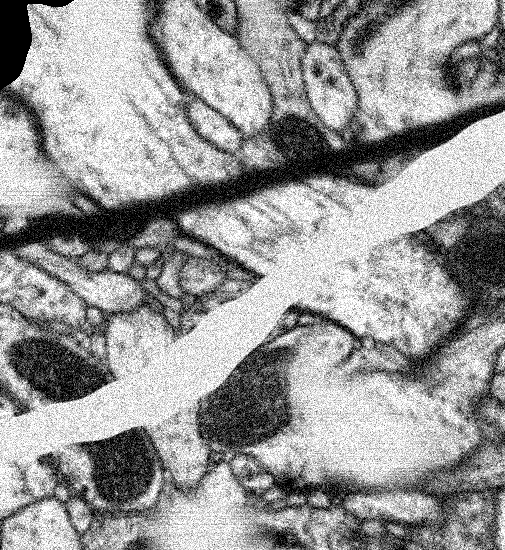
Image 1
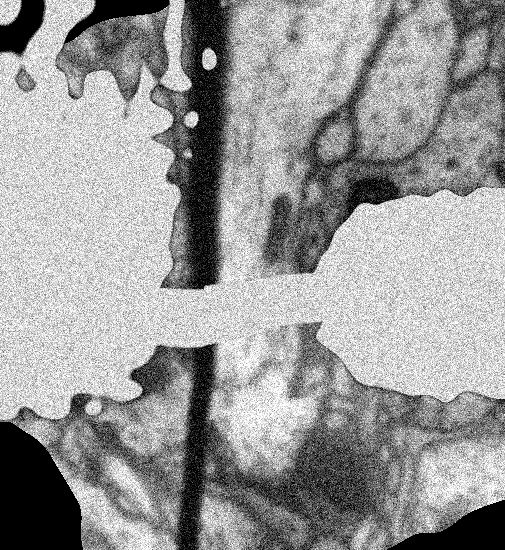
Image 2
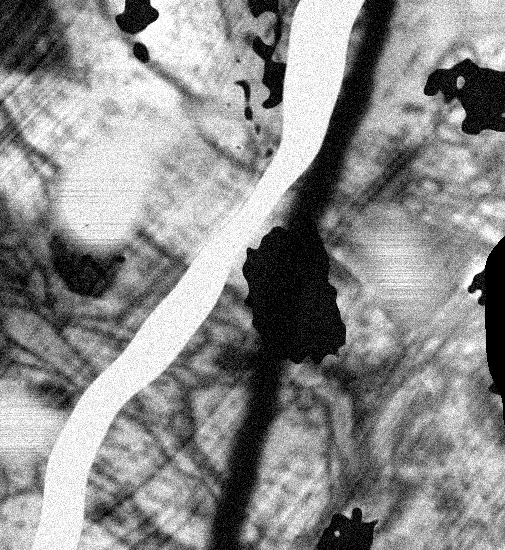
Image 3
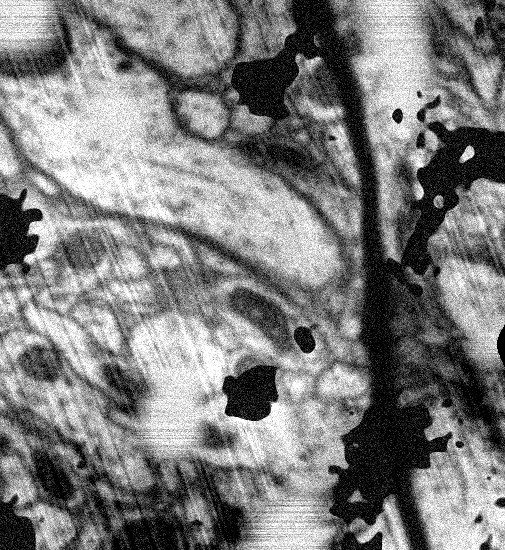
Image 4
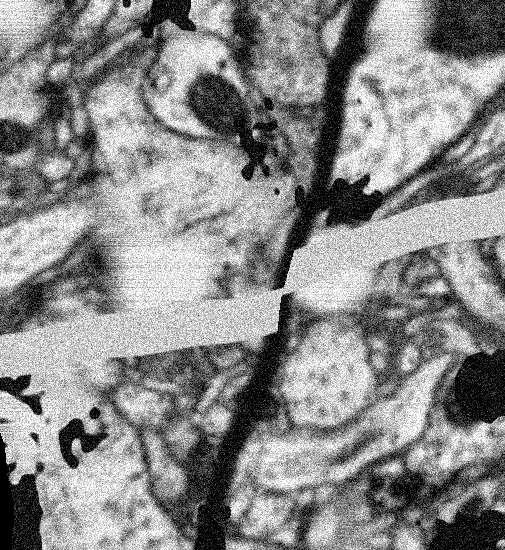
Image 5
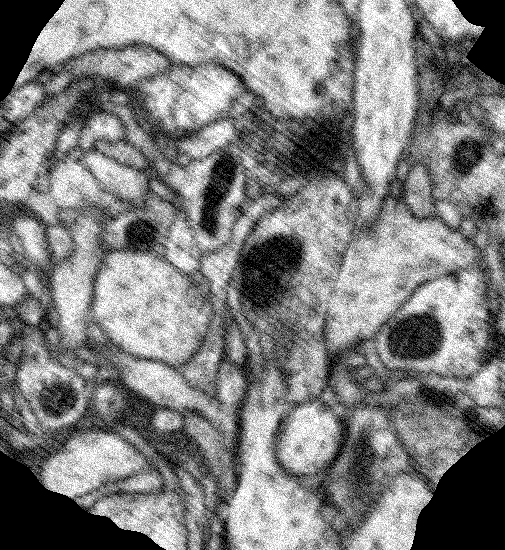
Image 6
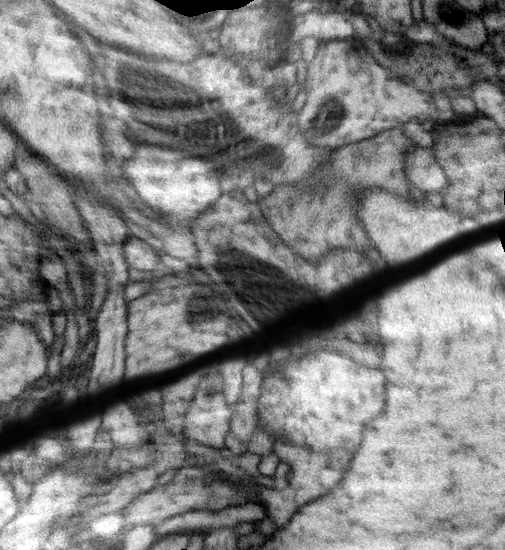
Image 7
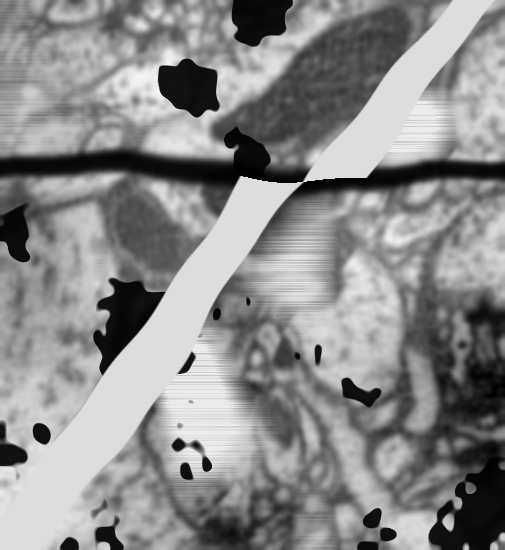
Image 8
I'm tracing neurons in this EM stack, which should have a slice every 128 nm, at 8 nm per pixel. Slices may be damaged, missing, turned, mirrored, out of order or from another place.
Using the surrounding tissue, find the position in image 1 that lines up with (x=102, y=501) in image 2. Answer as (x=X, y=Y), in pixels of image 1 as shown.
(x=370, y=539)

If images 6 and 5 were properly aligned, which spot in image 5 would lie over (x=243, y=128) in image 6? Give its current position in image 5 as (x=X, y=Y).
(x=170, y=372)

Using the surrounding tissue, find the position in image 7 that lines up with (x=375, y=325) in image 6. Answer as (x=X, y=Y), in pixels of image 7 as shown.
(x=309, y=164)

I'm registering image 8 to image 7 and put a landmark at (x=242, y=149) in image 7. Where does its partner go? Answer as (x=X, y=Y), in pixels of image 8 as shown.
(x=272, y=113)

